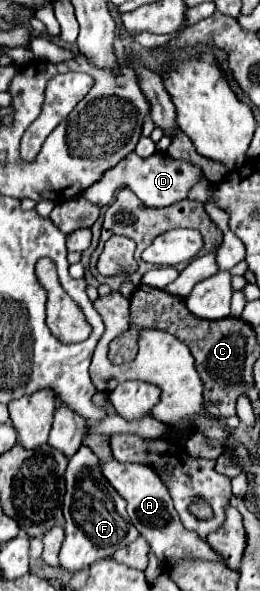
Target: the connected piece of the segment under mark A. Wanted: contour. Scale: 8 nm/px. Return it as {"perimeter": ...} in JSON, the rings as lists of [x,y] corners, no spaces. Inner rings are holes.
{"perimeter":[[[115,459],[101,465],[101,473],[105,479],[115,487],[115,491],[127,501],[127,513],[131,517],[131,523],[139,531],[139,535],[149,543],[151,551],[161,561],[173,561],[173,559],[203,559],[203,561],[219,561],[223,563],[223,557],[213,551],[205,539],[201,539],[195,531],[189,531],[183,527],[175,507],[173,499],[169,495],[169,489],[159,479],[159,475],[143,463],[119,463]]]}

